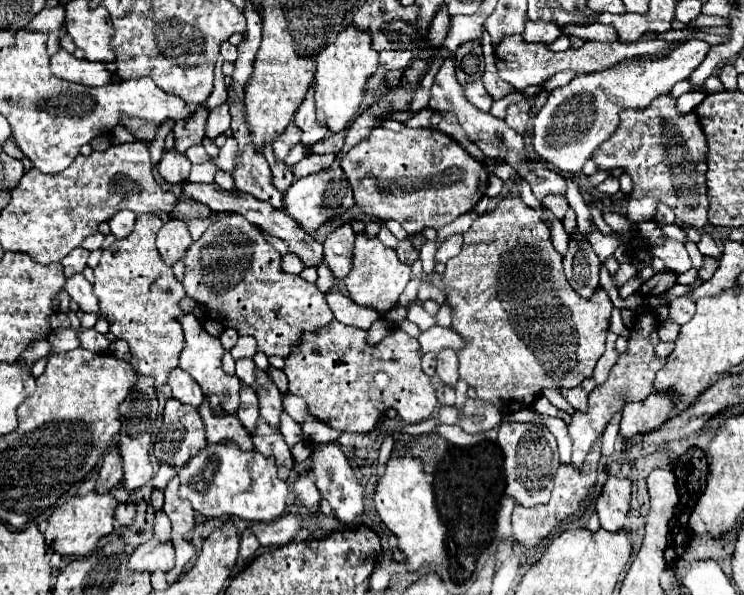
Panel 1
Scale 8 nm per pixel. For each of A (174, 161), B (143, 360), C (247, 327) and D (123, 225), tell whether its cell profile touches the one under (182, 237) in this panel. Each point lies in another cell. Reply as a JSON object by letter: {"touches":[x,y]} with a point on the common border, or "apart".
{"A":"apart","B":{"touches":[157,249]},"C":{"touches":[187,249]},"D":"apart"}

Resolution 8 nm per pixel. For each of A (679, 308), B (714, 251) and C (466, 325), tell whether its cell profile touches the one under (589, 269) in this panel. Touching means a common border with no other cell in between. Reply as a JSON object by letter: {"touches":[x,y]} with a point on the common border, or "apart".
{"A":"apart","B":"apart","C":{"touches":[573,288]}}

